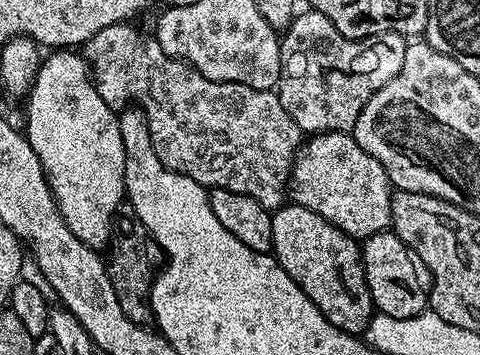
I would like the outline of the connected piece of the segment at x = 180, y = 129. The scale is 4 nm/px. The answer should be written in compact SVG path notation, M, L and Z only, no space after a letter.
M125 22L98 30L94 38L82 45L82 55L90 65L92 81L96 84L102 102L114 110L123 110L133 104L141 108L154 142L154 154L170 170L194 178L194 182L211 190L225 188L238 194L252 196L266 209L275 210L285 203L288 181L292 179L292 163L300 151L300 127L286 114L275 91L254 90L234 82L218 82L206 78L191 64L166 54L155 38L143 36L135 23Z

